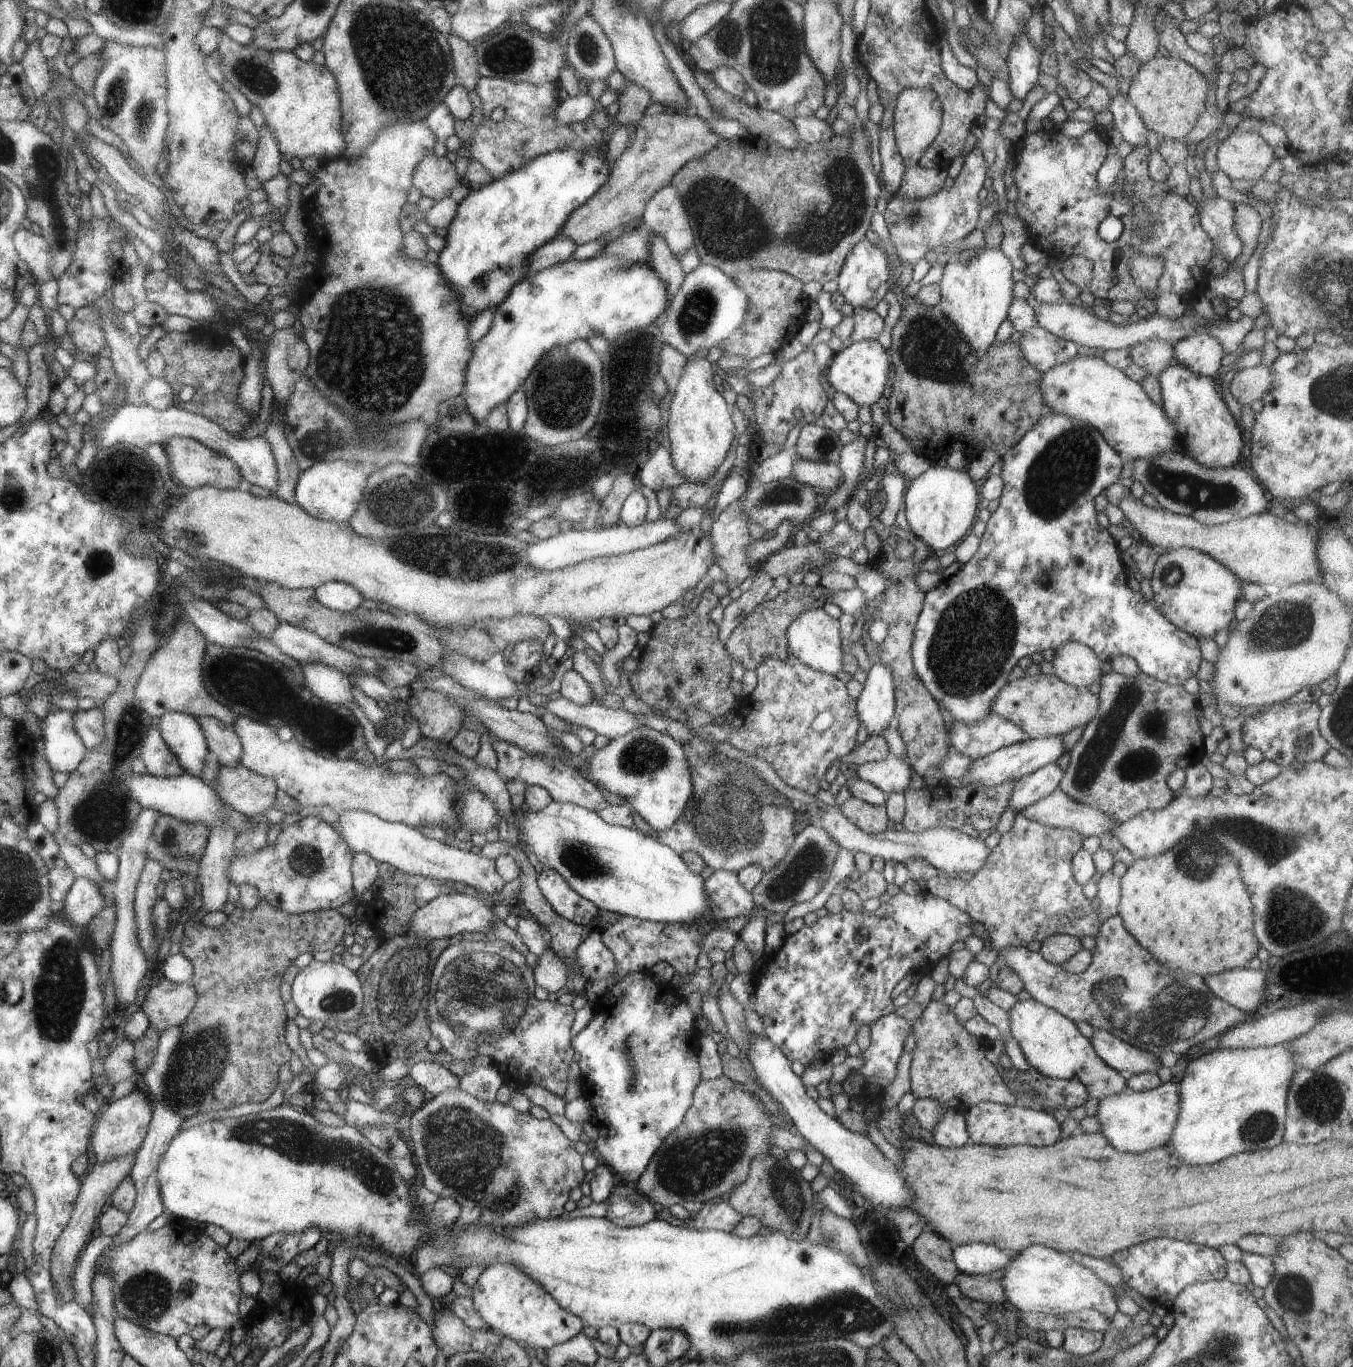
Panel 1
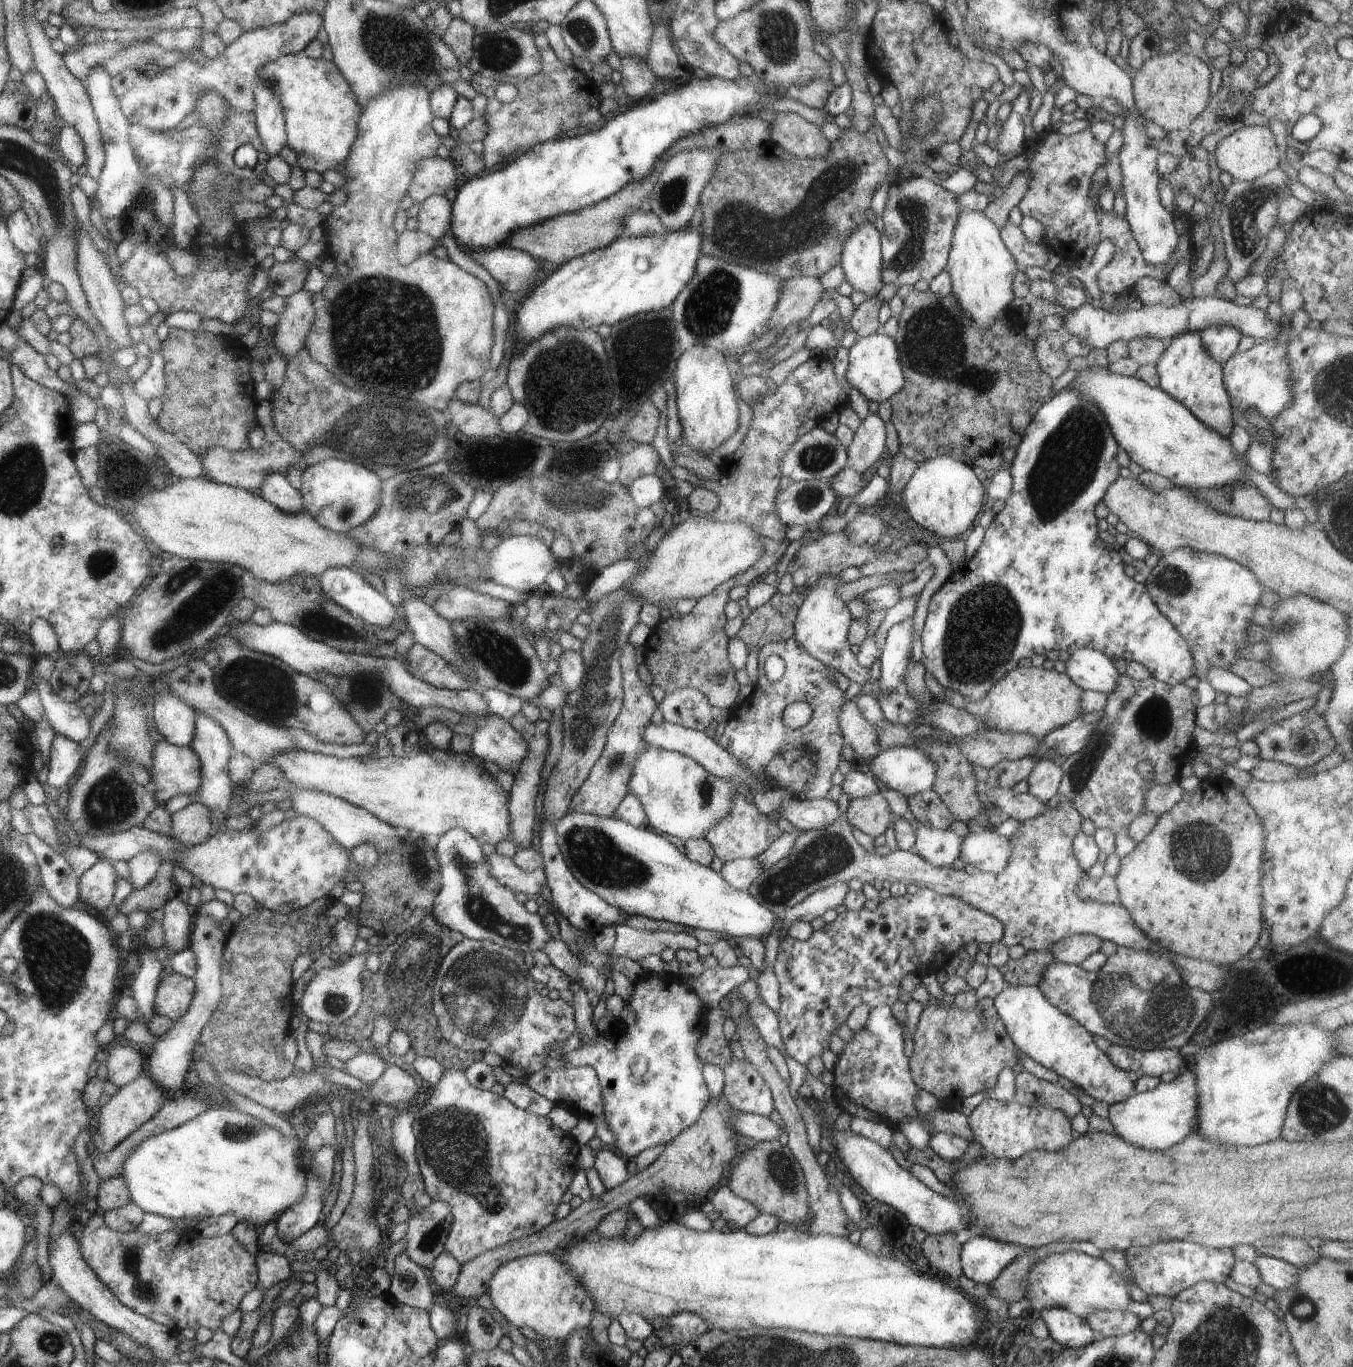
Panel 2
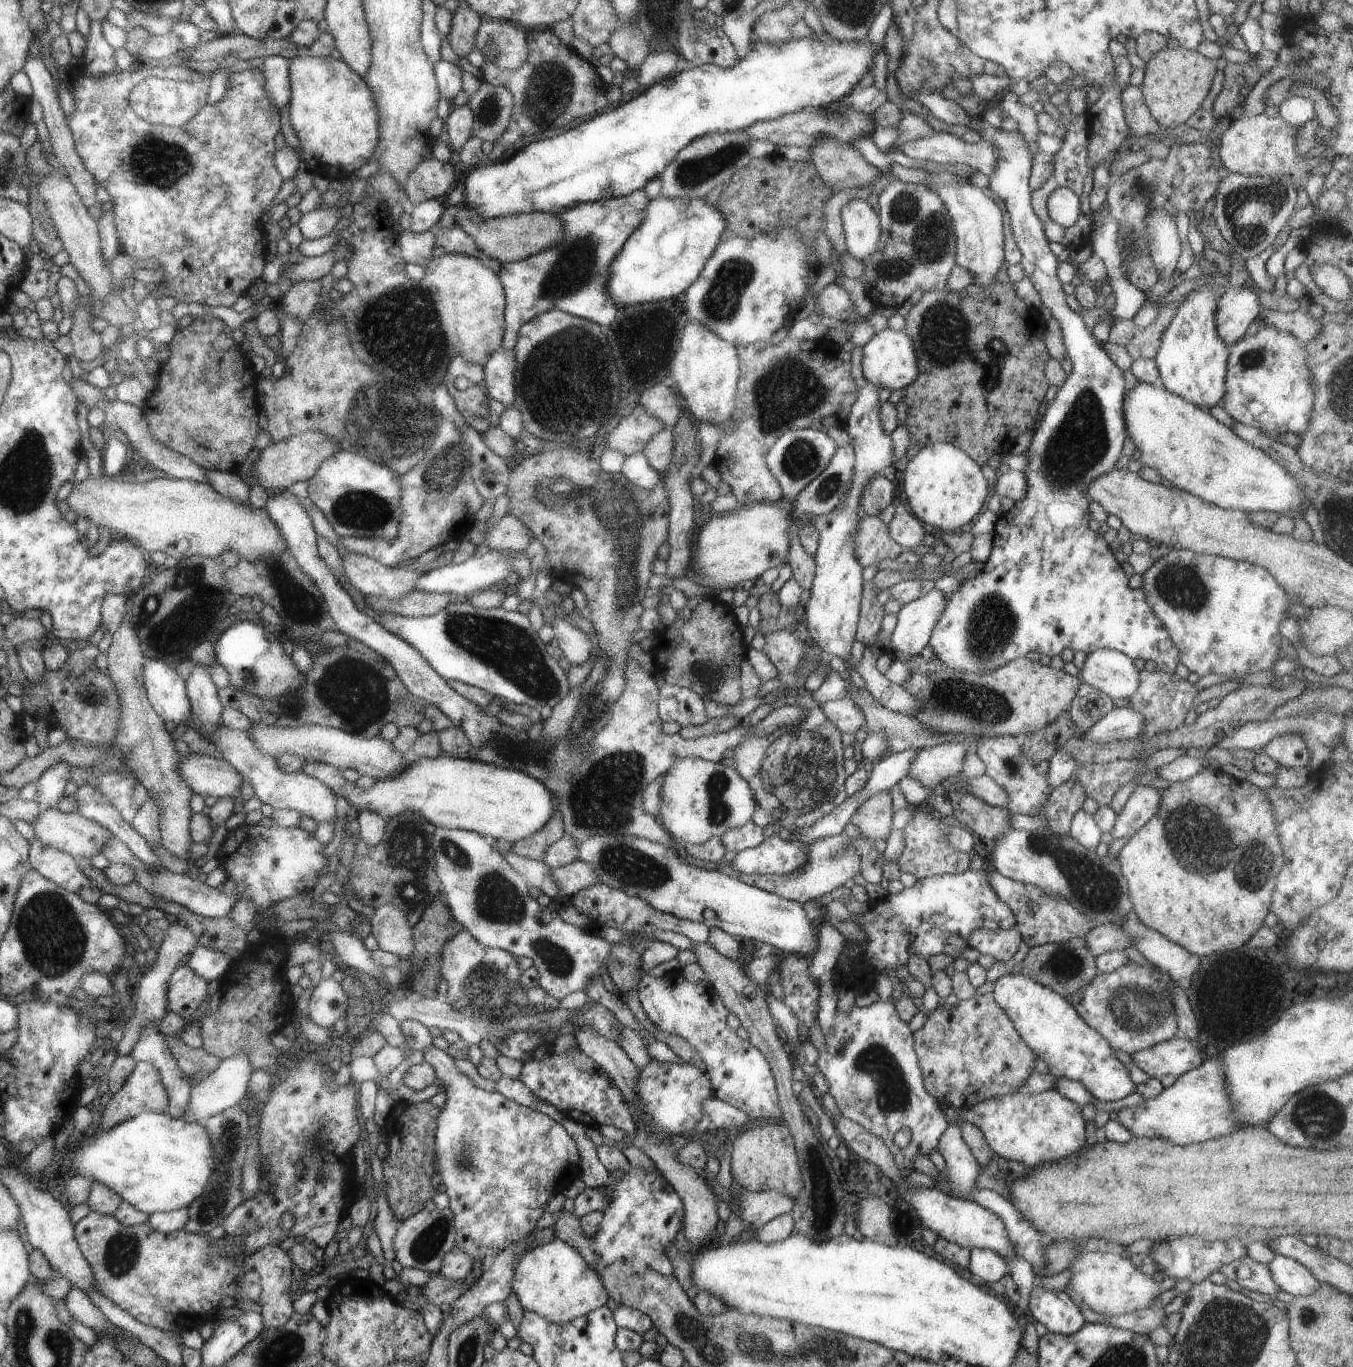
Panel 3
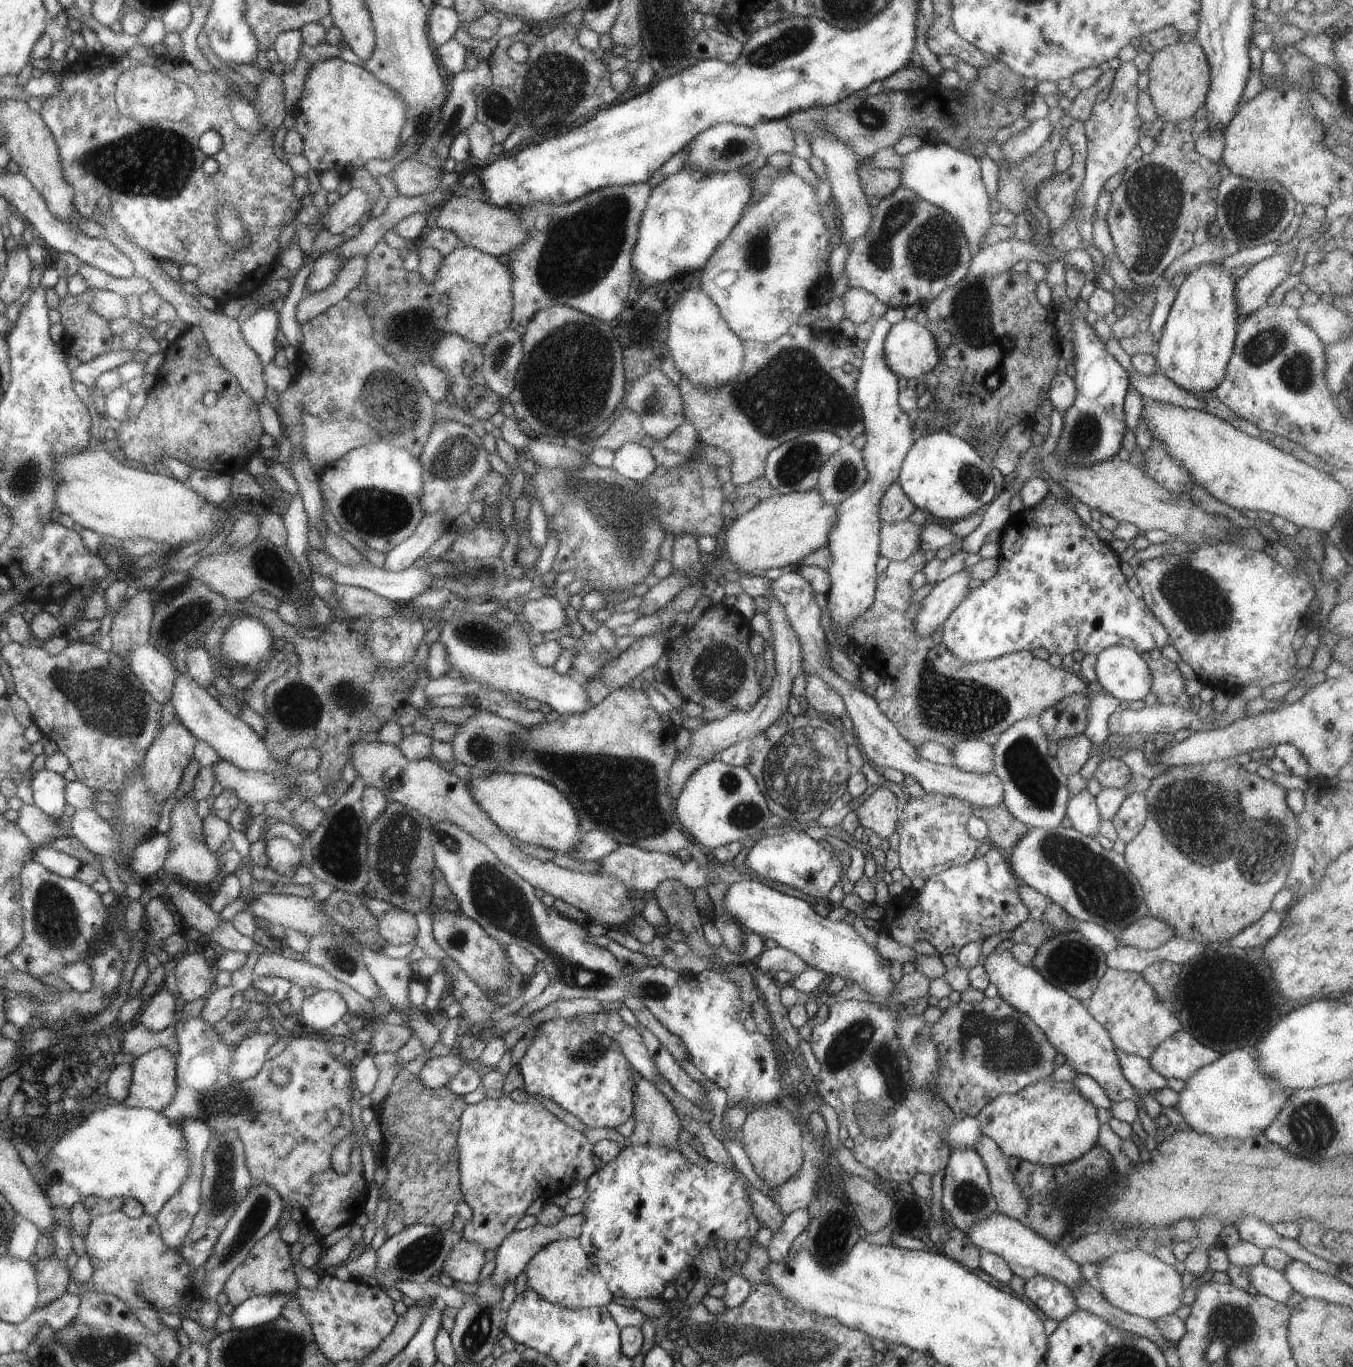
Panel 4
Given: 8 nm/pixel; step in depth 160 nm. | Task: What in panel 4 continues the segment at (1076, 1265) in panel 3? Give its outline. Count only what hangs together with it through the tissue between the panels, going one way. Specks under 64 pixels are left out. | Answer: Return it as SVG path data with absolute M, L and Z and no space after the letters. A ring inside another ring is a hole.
M1115 1251L1097 1262L1097 1275L1093 1286L1110 1304L1128 1312L1154 1320L1172 1315L1182 1306L1182 1276L1175 1266L1169 1265L1144 1251Z

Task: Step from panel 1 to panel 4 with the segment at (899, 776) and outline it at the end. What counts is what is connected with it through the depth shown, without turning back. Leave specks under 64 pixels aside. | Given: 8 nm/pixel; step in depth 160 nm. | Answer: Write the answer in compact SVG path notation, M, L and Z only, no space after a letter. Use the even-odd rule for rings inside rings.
M980 739L959 741L950 748L953 766L967 773L992 773L993 746Z

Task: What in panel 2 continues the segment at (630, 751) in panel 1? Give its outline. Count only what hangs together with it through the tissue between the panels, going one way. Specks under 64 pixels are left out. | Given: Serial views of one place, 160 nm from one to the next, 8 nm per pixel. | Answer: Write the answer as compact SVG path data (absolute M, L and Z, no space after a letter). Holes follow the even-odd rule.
M654 745L636 755L627 785L629 794L636 796L644 807L647 818L646 826L666 837L676 836L676 838L679 838L680 844L688 839L702 839L709 826L713 825L729 811L732 793L736 791L734 783L714 776L685 754L669 751Z

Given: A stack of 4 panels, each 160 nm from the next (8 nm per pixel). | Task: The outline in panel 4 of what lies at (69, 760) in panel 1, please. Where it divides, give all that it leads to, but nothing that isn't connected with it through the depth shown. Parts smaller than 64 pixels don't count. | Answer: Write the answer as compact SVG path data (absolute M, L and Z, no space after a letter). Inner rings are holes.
M40 769L31 780L34 805L56 820L64 813L67 781L61 773Z

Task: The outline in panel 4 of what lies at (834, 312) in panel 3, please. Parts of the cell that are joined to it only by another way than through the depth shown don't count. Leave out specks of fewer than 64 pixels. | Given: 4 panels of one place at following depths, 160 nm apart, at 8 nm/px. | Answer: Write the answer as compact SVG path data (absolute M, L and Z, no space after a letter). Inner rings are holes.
M848 287L841 296L842 304L844 304L844 316L852 320L854 324L862 323L874 324L879 318L884 317L888 306L881 303L867 289L857 289L856 287Z

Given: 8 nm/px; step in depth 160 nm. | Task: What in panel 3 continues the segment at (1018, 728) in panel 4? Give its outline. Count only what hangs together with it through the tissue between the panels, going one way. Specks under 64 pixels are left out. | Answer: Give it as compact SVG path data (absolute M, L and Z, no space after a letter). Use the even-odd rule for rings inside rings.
M1012 735L986 737L984 742L979 744L977 754L986 765L985 774L1008 793L1008 810L1012 814L1022 813L1031 816L1032 812L1038 812L1037 815L1040 816L1048 795L1054 789L1048 786L1046 776L1035 770L1036 765L1033 765L1025 755L1025 747L1023 737L1017 738Z

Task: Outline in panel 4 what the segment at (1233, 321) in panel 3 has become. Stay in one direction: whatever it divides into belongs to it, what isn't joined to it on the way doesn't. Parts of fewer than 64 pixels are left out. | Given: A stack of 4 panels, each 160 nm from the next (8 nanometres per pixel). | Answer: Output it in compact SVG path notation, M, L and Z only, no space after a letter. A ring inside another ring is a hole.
M1292 250L1289 254L1267 257L1253 267L1250 266L1246 276L1236 281L1234 292L1239 320L1267 305L1266 300L1274 288L1290 276L1296 256L1296 251Z

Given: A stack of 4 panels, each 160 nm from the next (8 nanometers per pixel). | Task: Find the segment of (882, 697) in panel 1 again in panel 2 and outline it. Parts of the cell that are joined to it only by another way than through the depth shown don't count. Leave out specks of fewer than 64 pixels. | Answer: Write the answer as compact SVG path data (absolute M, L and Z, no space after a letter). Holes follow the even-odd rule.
M906 617L906 620L892 626L888 631L886 643L879 656L880 676L876 680L877 686L884 693L904 693L907 690L903 676L906 665L912 658L912 627L912 617Z

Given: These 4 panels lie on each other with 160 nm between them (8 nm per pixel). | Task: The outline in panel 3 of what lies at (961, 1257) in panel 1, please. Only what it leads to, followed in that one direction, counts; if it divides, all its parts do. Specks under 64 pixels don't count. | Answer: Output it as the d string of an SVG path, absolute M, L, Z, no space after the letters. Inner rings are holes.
M973 1248L969 1258L969 1269L972 1276L978 1276L981 1282L992 1284L1012 1270L1007 1260L992 1249Z

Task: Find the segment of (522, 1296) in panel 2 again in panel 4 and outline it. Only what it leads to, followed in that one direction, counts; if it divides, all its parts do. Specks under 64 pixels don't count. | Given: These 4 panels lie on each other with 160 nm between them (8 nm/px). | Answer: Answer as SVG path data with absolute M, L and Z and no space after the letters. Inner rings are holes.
M562 1239L551 1242L528 1261L526 1268L527 1286L552 1304L569 1309L607 1306L614 1296L608 1290L598 1267L590 1260L579 1239Z

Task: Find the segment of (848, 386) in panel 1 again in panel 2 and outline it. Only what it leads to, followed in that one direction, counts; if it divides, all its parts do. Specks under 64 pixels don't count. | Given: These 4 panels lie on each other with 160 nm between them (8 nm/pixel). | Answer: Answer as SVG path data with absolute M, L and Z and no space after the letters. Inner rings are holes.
M880 331L867 337L859 337L849 348L846 378L849 386L859 390L862 396L866 396L868 402L881 403L896 394L904 386L905 376L895 340Z

